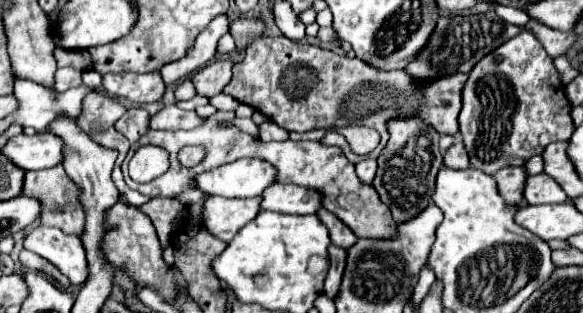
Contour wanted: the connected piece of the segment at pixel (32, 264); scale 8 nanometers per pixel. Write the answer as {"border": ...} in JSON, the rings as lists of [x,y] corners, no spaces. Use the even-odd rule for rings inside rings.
{"border":[[[21,250],[21,254],[19,254],[19,262],[21,262],[25,268],[35,268],[37,272],[43,272],[43,274],[47,274],[47,276],[59,280],[61,286],[65,289],[70,286],[70,281],[67,276],[63,276],[63,274],[61,274],[61,272],[59,272],[51,262],[43,260],[41,256],[37,256],[37,254],[29,252],[29,250]]]}

